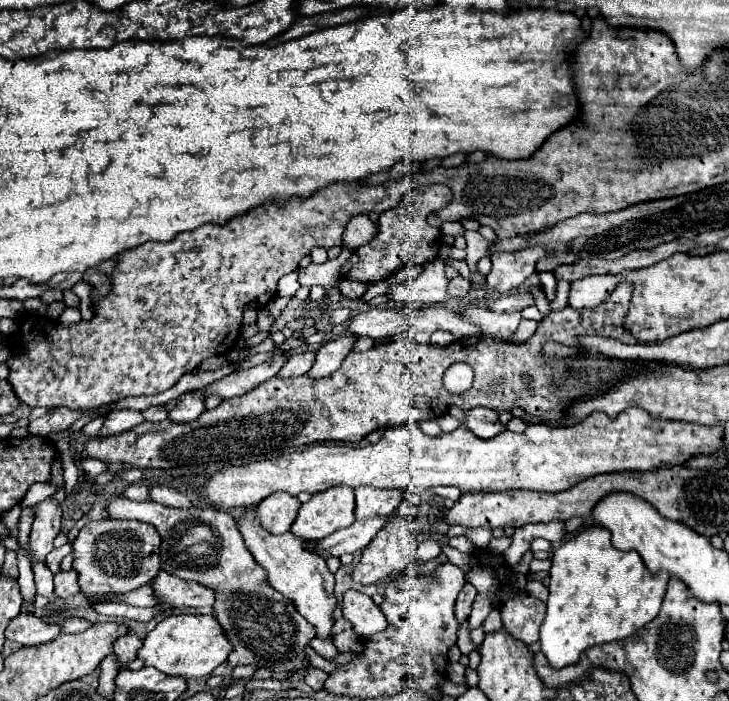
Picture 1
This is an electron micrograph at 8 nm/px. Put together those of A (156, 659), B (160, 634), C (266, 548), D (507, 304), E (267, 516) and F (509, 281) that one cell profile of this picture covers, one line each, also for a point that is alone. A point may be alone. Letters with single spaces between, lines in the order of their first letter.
A B
C
D
E
F

